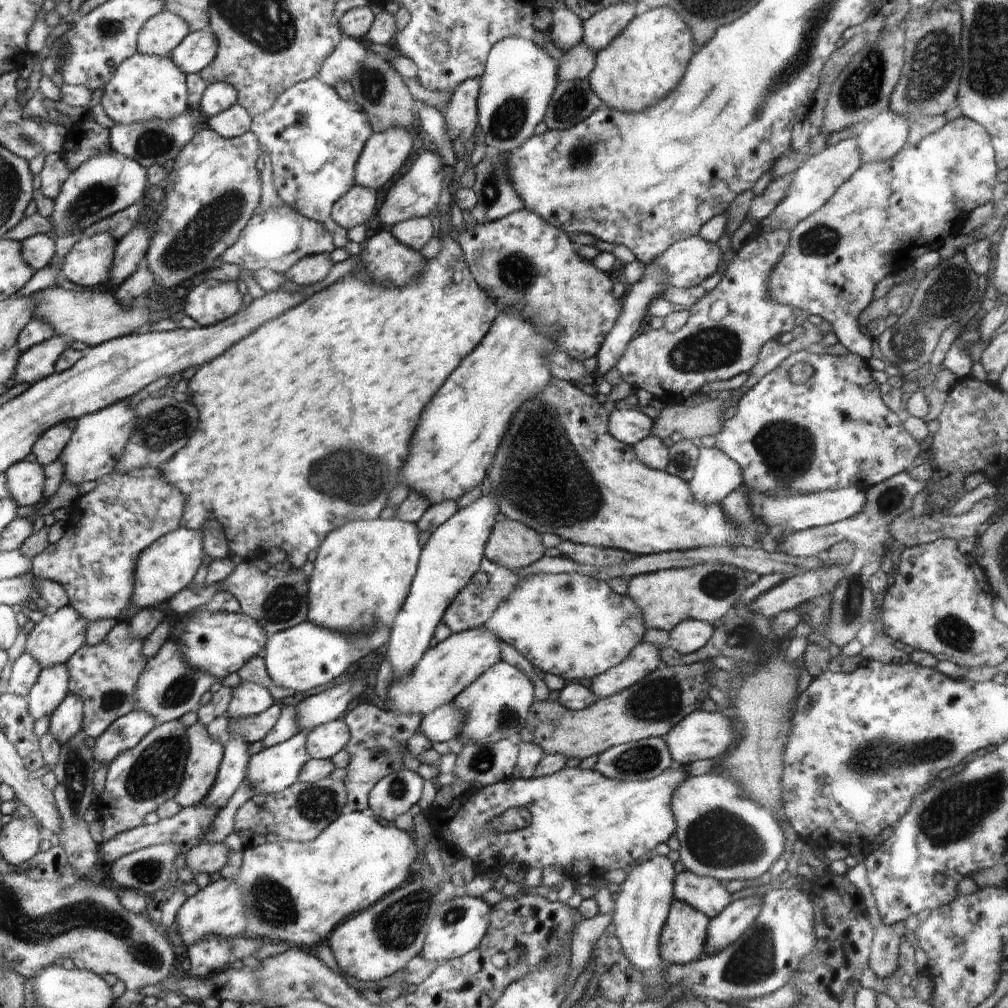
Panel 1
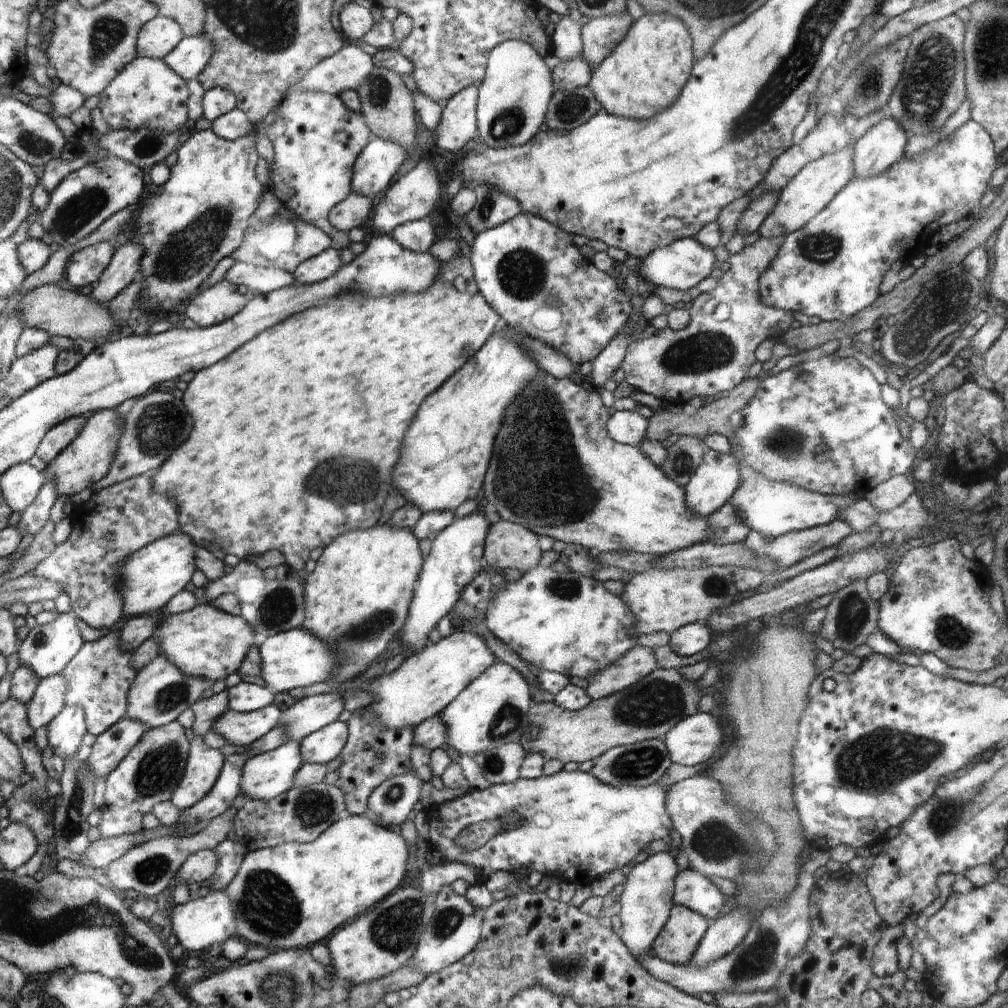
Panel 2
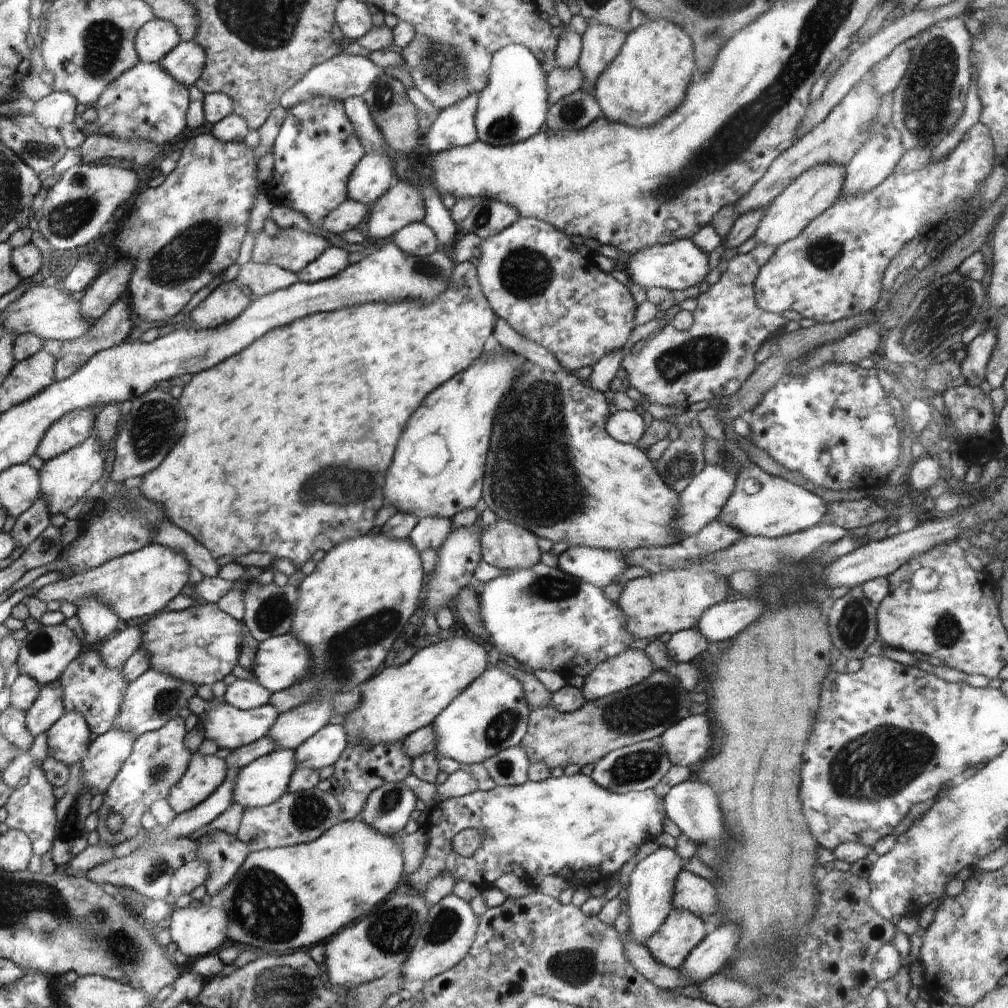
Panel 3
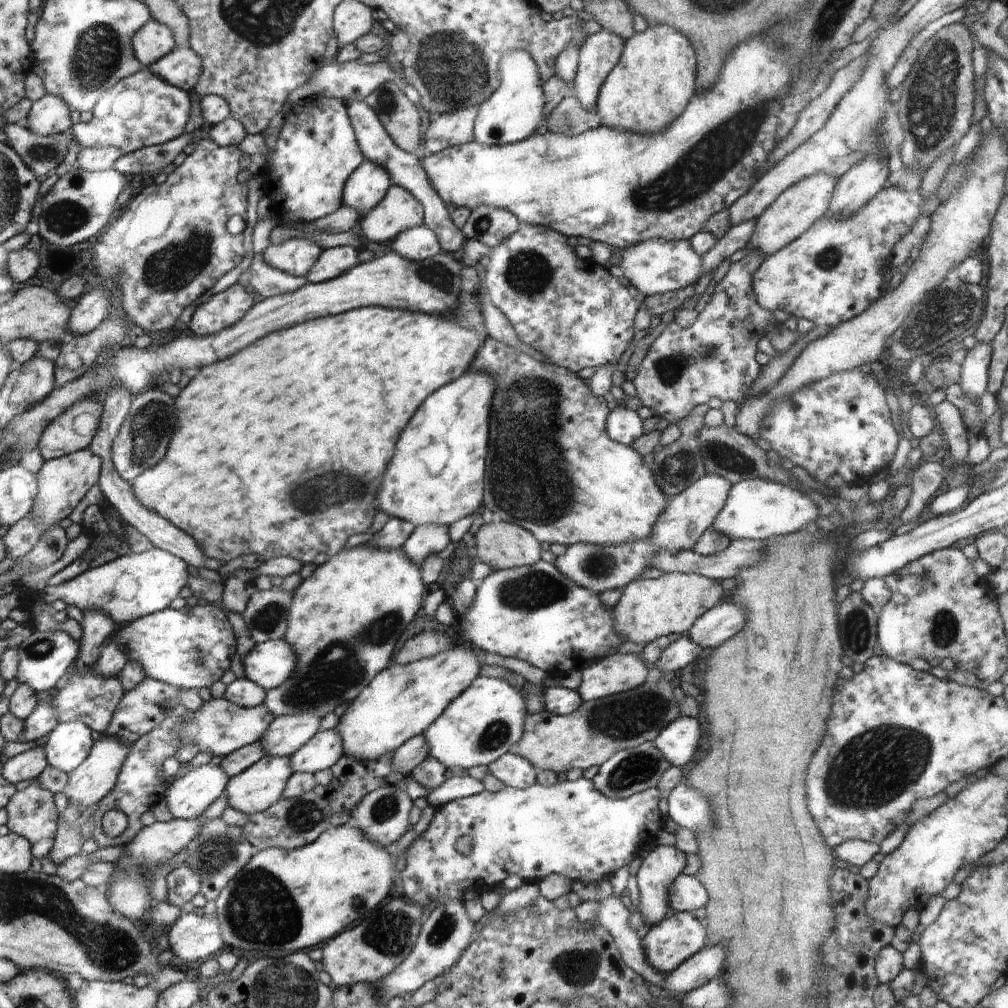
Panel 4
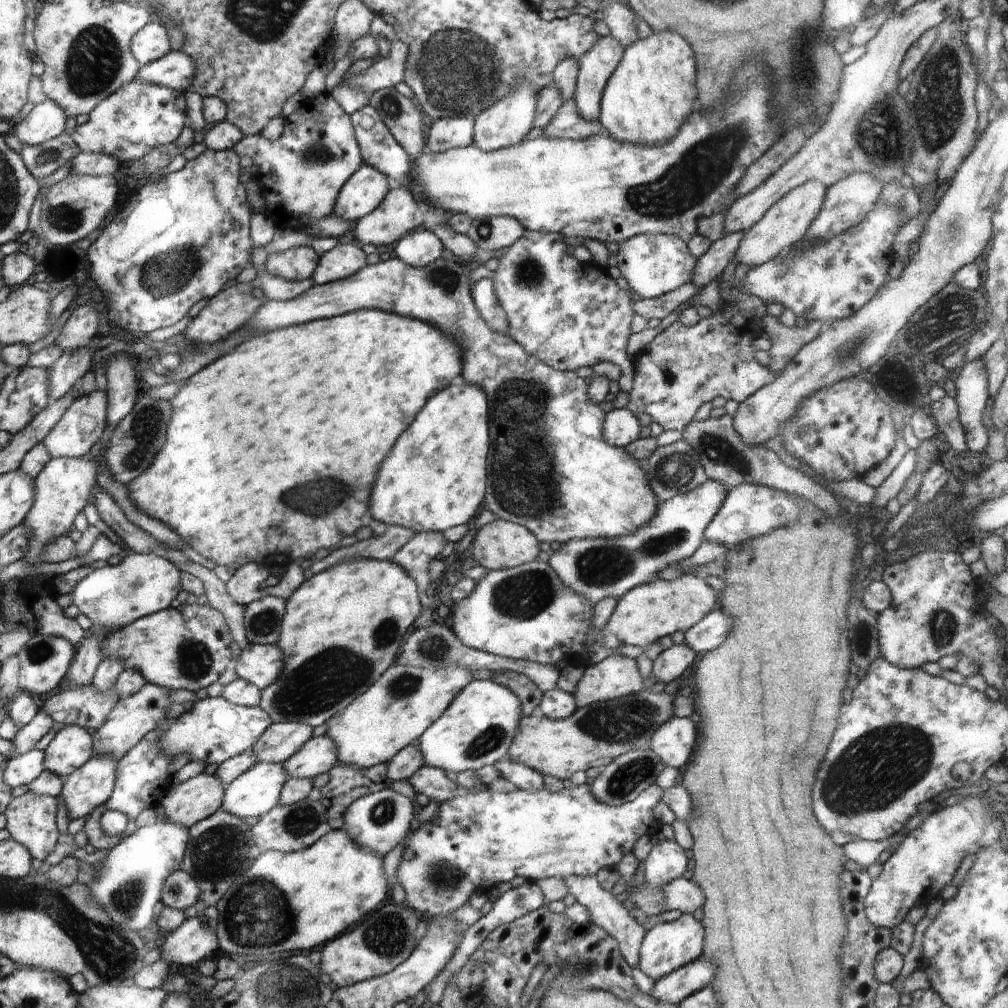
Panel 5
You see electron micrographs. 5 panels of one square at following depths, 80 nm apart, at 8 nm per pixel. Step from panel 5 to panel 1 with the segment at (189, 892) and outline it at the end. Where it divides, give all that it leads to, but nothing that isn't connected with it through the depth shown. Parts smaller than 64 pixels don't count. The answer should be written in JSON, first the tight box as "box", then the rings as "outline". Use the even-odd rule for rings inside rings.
{"box":[185,843,229,875],"outline":[[[198,843],[186,852],[185,867],[194,875],[216,874],[229,859],[225,843]]]}

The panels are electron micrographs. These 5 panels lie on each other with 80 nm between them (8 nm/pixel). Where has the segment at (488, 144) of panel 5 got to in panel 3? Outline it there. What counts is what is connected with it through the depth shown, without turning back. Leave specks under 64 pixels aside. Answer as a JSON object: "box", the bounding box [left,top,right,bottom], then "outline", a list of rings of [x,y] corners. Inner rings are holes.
{"box":[475,44,548,147],"outline":[[[508,44],[492,54],[488,84],[478,93],[475,126],[478,141],[504,147],[537,134],[548,113],[548,76],[530,48]]]}

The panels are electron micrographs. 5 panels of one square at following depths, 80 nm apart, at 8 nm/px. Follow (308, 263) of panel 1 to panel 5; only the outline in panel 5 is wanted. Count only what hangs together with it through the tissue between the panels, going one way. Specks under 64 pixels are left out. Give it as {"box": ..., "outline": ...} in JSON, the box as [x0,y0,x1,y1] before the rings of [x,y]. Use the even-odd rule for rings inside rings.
{"box":[312,239,367,285],"outline":[[[353,239],[340,242],[319,257],[312,280],[316,285],[323,285],[348,278],[367,265],[366,255],[367,251]]]}

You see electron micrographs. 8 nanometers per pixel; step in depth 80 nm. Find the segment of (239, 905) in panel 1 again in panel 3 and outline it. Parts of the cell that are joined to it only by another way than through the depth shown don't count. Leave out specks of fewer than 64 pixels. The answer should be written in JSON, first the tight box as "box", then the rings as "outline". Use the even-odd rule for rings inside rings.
{"box":[170,902,228,958],"outline":[[[203,902],[194,907],[174,908],[171,915],[170,932],[172,943],[177,947],[179,958],[200,958],[218,952],[228,941],[227,939],[228,916],[216,902],[204,904]]]}

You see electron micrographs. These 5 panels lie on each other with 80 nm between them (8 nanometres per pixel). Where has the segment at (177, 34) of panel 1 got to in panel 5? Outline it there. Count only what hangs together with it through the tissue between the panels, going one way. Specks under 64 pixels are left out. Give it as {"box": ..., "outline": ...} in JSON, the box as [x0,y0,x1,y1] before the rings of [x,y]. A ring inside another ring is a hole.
{"box":[131,22,171,64],"outline":[[[154,22],[136,36],[136,44],[131,44],[131,51],[136,52],[140,64],[148,64],[164,56],[171,50],[171,41],[166,30]]]}

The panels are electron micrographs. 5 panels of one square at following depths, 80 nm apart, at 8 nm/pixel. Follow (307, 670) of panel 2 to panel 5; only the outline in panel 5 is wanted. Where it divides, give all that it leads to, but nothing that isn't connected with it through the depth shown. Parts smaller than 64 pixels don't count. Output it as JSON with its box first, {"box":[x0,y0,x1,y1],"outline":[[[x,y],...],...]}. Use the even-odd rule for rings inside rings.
{"box":[233,644,283,690],"outline":[[[248,644],[233,658],[233,669],[239,679],[262,690],[279,678],[283,658],[277,644]]]}

